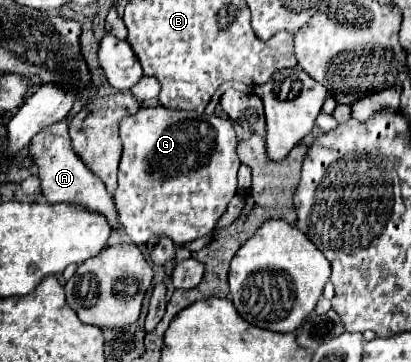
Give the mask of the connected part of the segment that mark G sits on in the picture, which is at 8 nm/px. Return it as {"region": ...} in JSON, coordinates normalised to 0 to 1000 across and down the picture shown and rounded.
{"region":[[[343,296],[333,312],[290,340],[299,428],[290,450],[290,511],[275,539],[290,616],[314,649],[319,671],[353,677],[372,649],[401,649],[436,682],[455,666],[513,644],[533,599],[552,583],[557,555],[577,533],[577,472],[586,445],[577,434],[577,378],[567,340],[533,318],[484,318],[474,307]]]}

